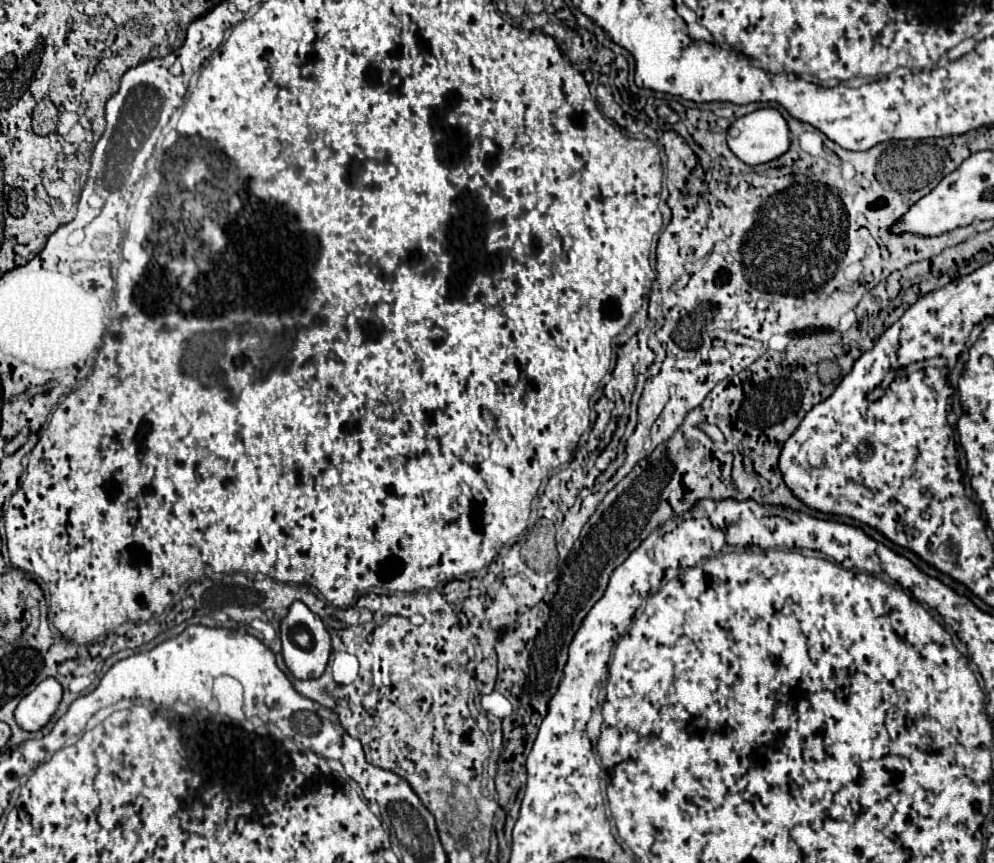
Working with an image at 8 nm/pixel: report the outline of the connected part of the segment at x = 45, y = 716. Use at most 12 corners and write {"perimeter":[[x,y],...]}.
{"perimeter":[[41,681],[19,701],[15,721],[39,731],[57,711],[63,689]]}

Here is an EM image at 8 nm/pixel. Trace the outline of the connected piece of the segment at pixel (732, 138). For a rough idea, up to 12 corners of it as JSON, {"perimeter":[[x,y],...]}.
{"perimeter":[[757,109],[727,133],[747,165],[779,159],[791,131],[777,109]]}

